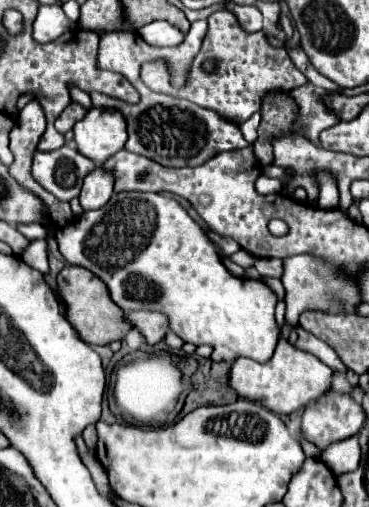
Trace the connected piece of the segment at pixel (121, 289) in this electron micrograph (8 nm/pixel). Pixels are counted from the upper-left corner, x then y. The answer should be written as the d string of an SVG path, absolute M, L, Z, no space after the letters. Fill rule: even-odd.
M120 192L114 194L102 208L84 212L76 222L68 224L62 230L56 230L54 236L66 262L82 266L94 276L102 278L108 286L110 298L124 312L164 312L164 316L170 318L170 330L184 342L192 342L196 346L212 346L214 362L234 362L242 356L256 362L266 362L272 358L280 334L274 320L274 306L278 302L276 294L262 280L234 278L222 264L204 230L174 198L166 198L154 192Z

